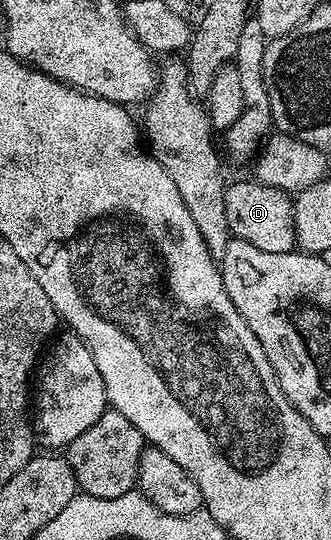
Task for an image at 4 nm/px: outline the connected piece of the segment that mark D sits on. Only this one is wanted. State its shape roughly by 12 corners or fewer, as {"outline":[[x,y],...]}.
{"outline":[[254,178],[228,183],[237,240],[296,251],[292,197]]}

